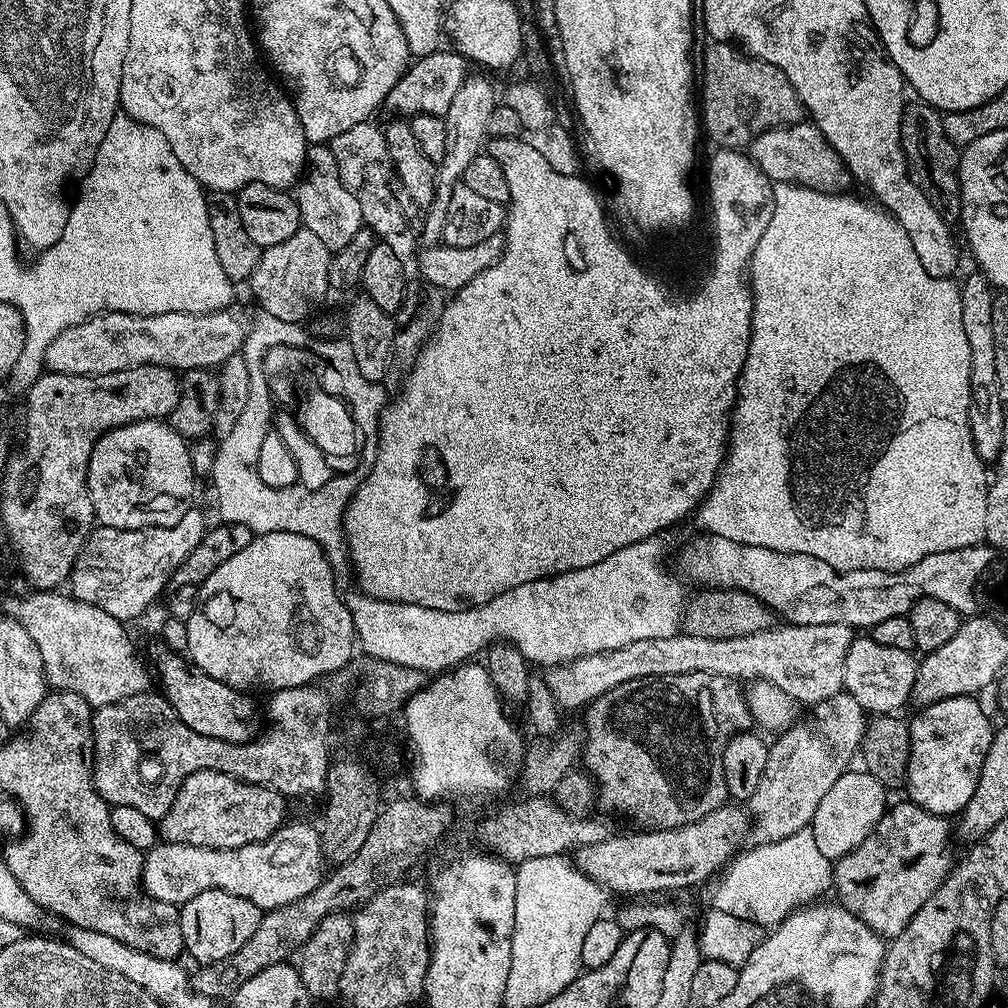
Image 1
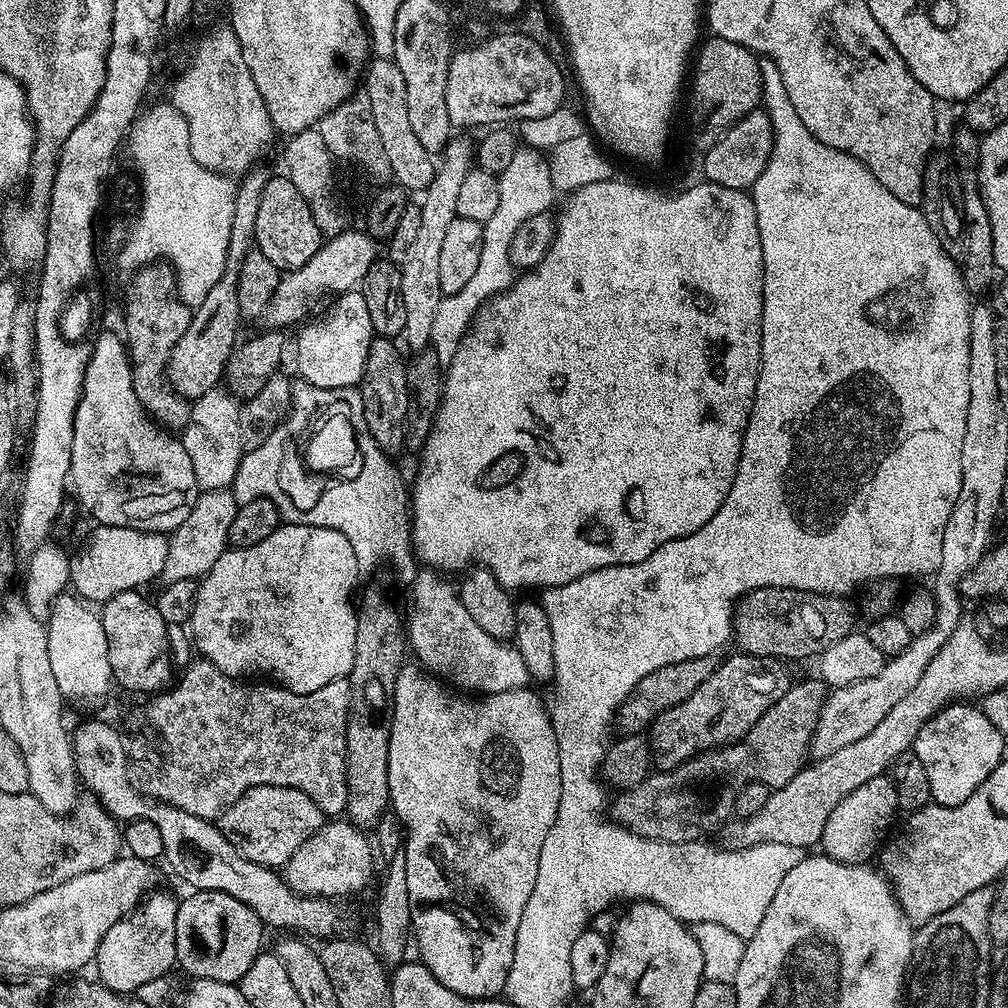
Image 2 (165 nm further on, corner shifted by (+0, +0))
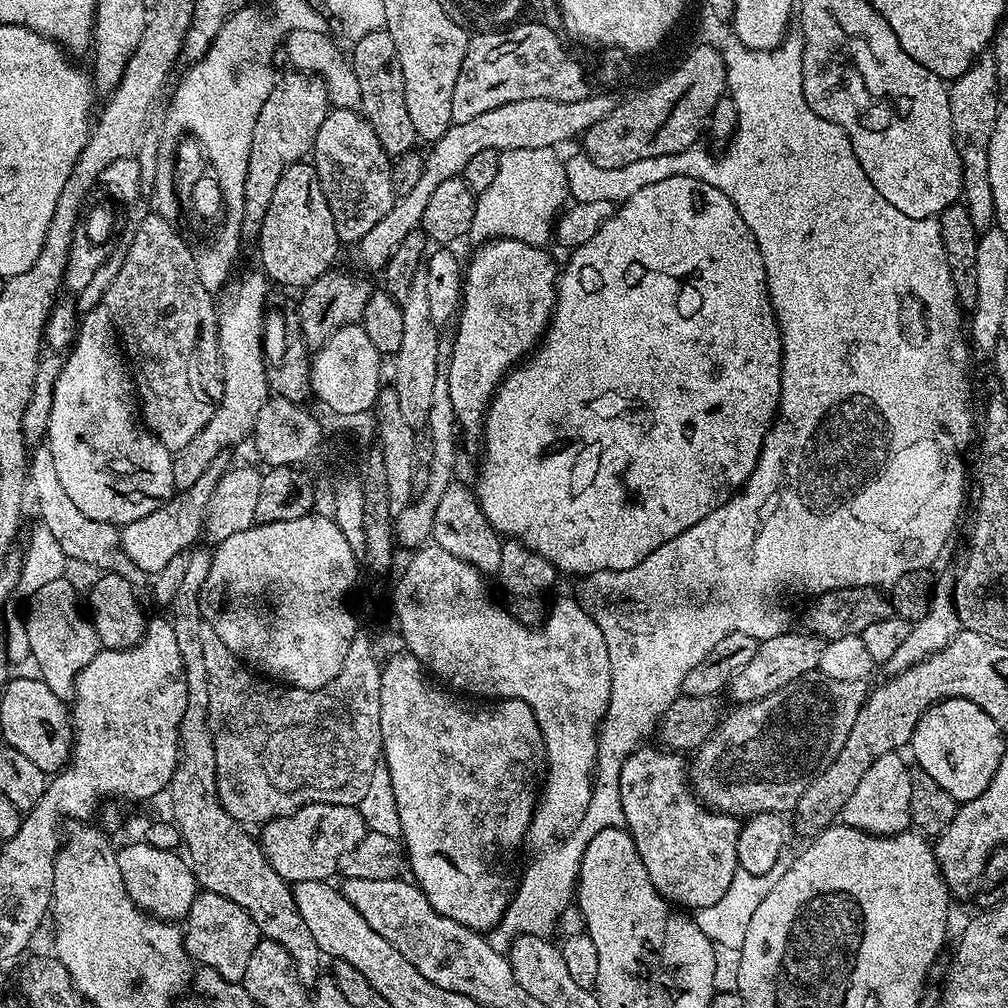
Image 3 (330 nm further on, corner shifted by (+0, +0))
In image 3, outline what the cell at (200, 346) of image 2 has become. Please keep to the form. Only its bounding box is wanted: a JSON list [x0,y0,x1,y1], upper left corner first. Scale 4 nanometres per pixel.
[240,70,329,241]

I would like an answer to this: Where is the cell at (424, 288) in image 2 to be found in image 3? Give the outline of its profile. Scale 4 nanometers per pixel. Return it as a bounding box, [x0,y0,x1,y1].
[391,270,442,430]

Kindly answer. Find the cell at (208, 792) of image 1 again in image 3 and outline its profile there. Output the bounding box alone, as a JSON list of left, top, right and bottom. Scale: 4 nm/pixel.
[258,804,365,885]

